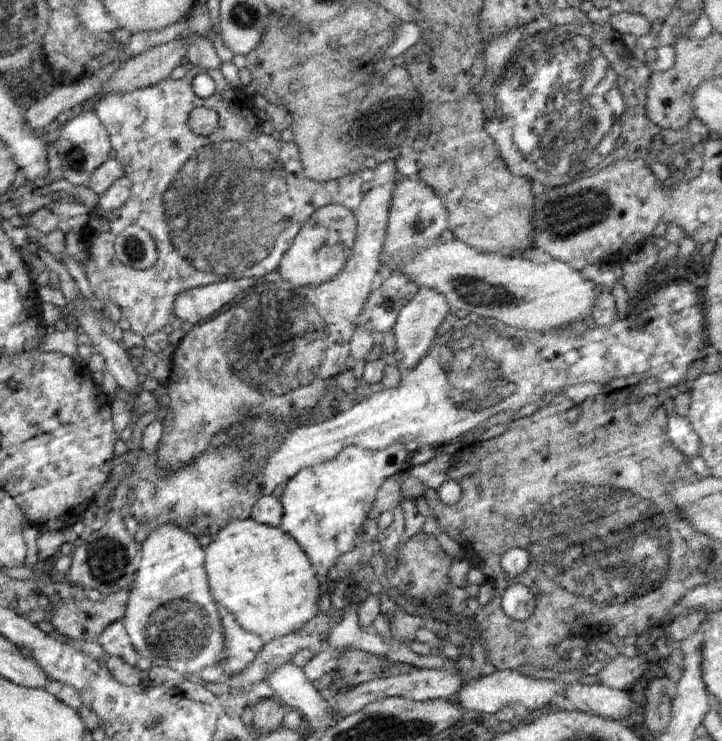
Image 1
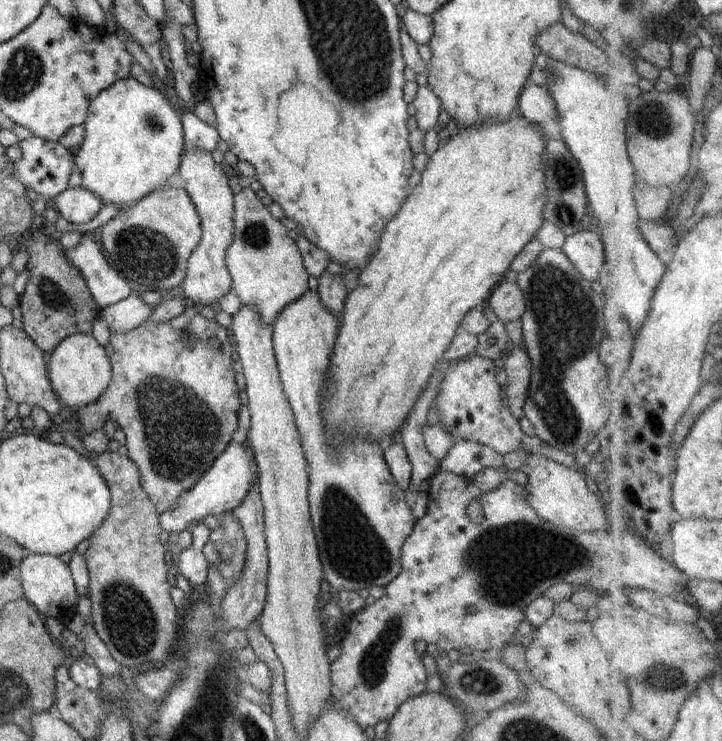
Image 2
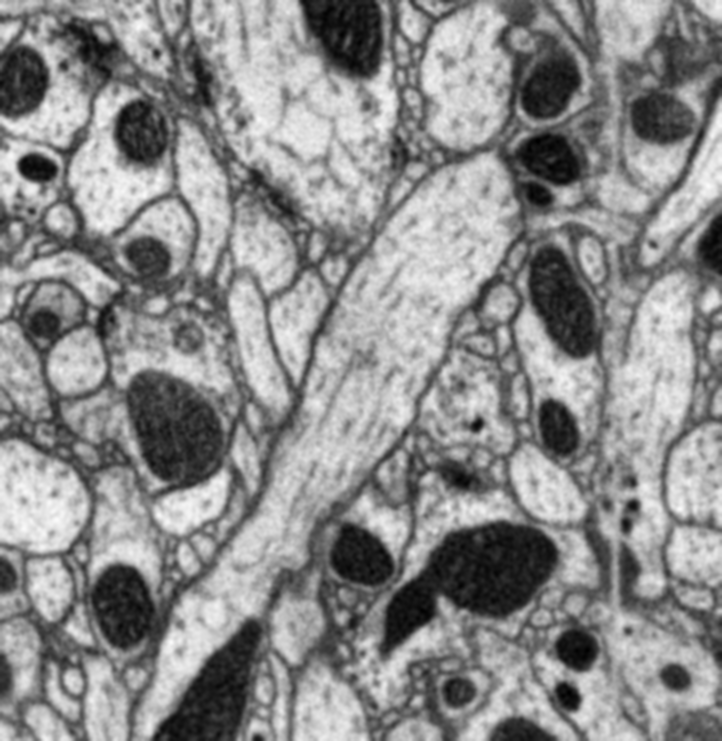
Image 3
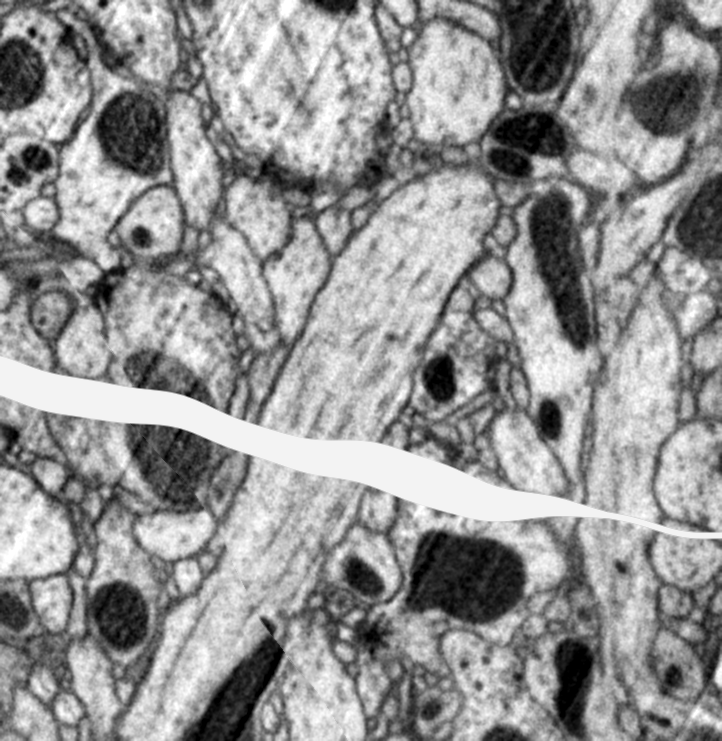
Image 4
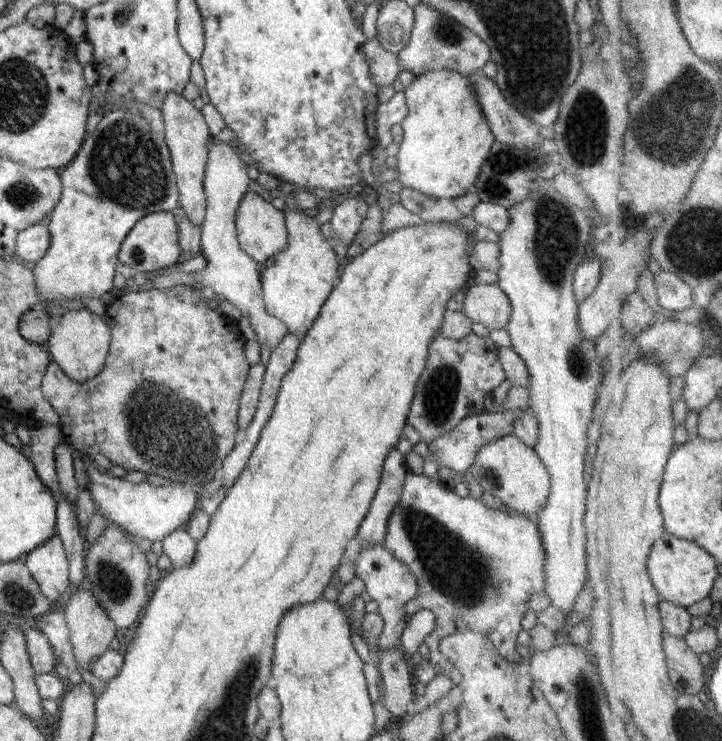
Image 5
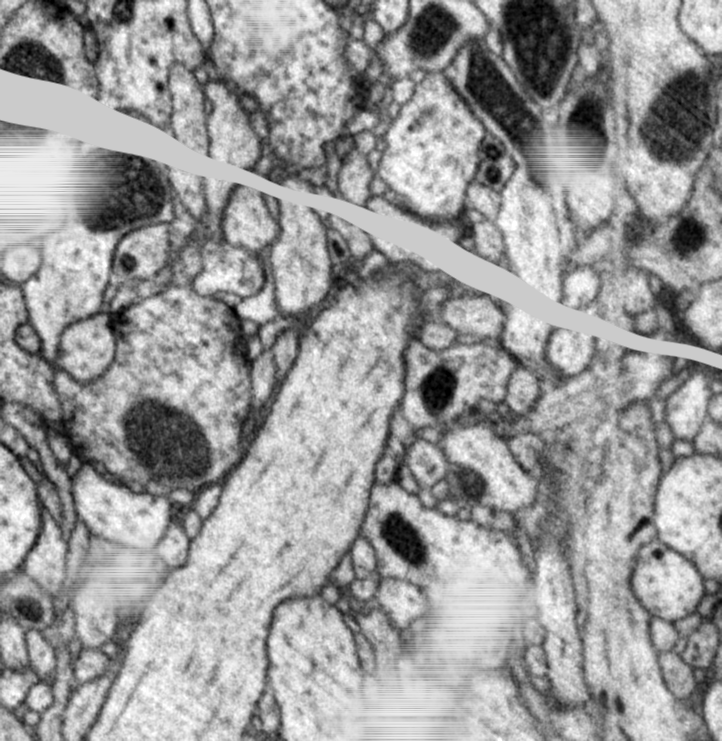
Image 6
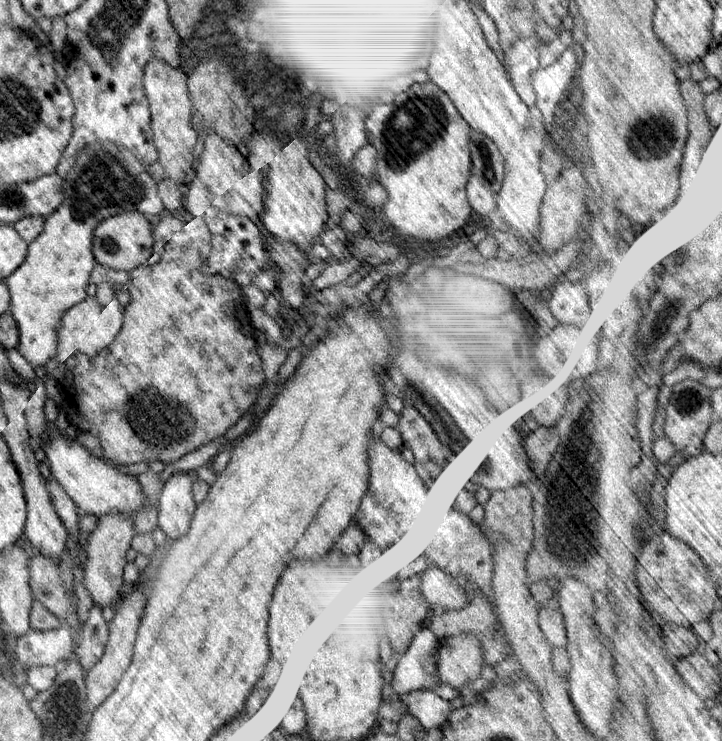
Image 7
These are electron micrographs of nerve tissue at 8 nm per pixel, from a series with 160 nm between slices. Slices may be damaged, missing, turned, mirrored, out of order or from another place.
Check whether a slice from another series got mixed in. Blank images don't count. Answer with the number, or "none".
1

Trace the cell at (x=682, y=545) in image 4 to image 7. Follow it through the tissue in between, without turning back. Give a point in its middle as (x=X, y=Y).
(x=675, y=581)

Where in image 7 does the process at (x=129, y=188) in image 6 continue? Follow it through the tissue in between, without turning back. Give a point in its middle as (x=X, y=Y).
(x=107, y=181)

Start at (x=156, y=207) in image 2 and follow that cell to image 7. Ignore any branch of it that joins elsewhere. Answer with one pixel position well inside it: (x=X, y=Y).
(x=125, y=242)

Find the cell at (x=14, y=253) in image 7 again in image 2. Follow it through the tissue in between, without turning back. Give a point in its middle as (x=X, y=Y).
(x=78, y=206)

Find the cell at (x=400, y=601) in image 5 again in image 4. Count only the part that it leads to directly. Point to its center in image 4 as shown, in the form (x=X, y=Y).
(x=365, y=566)

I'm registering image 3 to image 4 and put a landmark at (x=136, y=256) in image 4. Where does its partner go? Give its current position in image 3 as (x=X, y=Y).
(x=139, y=277)

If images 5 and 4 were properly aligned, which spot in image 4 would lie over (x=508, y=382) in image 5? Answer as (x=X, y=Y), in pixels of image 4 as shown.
(x=506, y=356)

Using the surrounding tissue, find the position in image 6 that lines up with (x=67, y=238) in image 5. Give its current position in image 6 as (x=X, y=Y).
(x=62, y=251)

